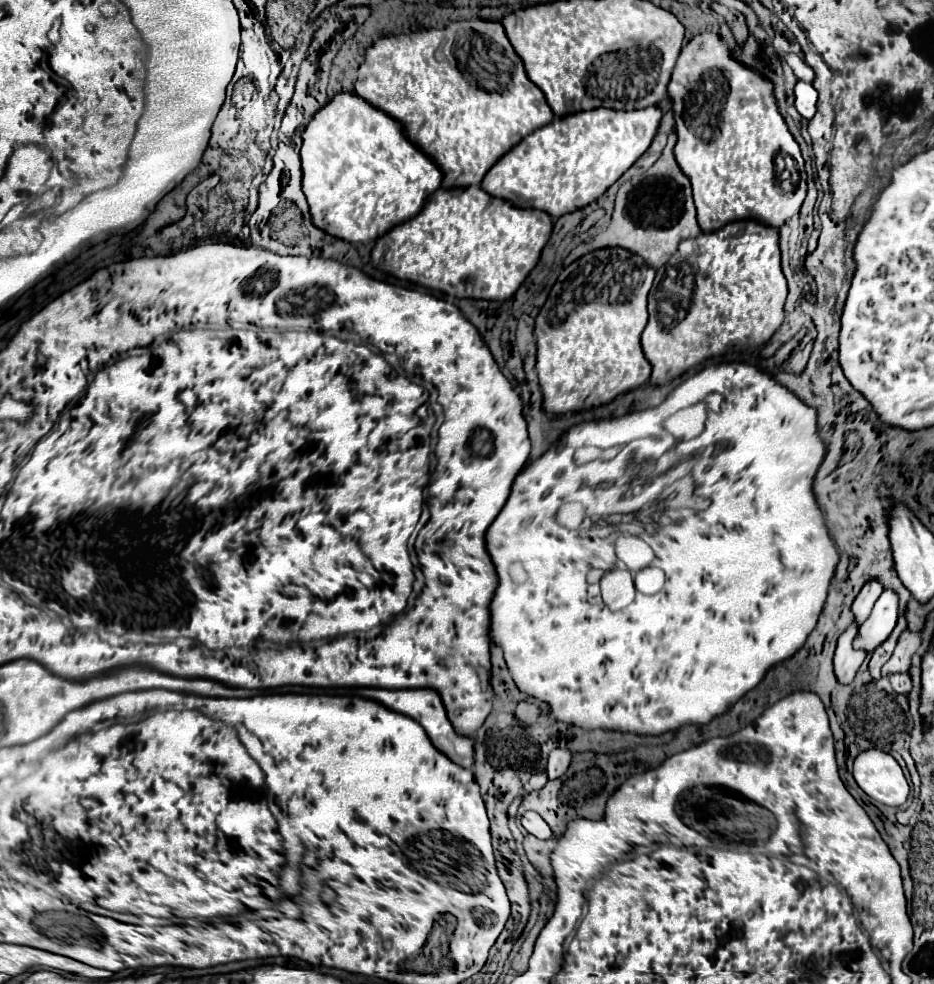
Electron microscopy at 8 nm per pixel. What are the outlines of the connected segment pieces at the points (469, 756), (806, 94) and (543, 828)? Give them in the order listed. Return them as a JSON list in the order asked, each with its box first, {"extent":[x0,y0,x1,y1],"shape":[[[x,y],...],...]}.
[{"extent":[353,688,475,768],"shape":[[[363,688],[363,692],[353,692],[355,696],[363,696],[363,698],[371,698],[377,700],[381,704],[385,704],[391,710],[399,710],[401,714],[417,720],[425,732],[429,734],[429,740],[433,742],[433,746],[437,746],[437,750],[441,750],[443,754],[447,754],[449,760],[457,762],[463,768],[473,768],[475,764],[475,750],[473,750],[473,738],[471,736],[461,736],[455,732],[453,724],[447,718],[445,706],[437,694],[437,690],[433,688],[411,688],[411,690],[381,690],[381,688]]]},{"extent":[795,82,817,120],"shape":[[[797,82],[795,84],[795,108],[797,112],[811,120],[815,114],[815,104],[817,104],[817,90],[813,88],[813,84],[809,82]]]},{"extent":[521,812,551,840],"shape":[[[525,812],[523,816],[521,816],[521,824],[525,826],[525,830],[529,832],[529,834],[533,834],[533,836],[537,836],[537,838],[541,838],[541,840],[547,840],[547,838],[551,838],[551,828],[549,828],[549,824],[537,814],[537,812]]]}]

